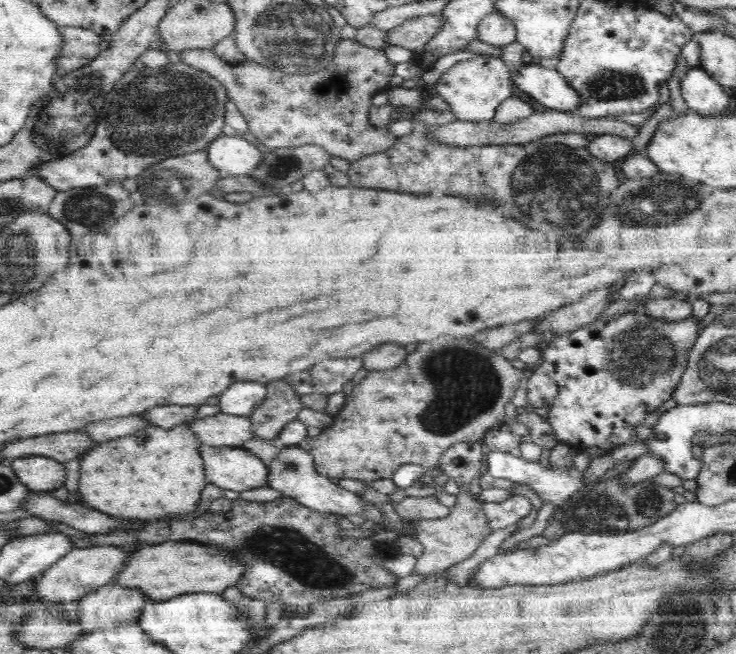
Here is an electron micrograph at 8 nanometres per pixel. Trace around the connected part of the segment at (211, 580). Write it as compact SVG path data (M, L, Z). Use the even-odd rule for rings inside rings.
M166 542L133 551L114 582L123 588L141 590L149 600L165 601L181 594L220 594L238 584L242 573L243 566L215 546Z

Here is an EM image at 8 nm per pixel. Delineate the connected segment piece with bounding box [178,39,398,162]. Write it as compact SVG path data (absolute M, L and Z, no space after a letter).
M342 39L334 50L334 58L324 70L306 74L286 74L266 66L244 60L240 64L230 64L216 56L213 50L182 50L178 58L182 63L193 66L203 74L214 77L226 89L228 99L232 100L247 120L249 131L258 138L260 145L275 149L278 147L297 147L305 144L318 144L326 149L332 157L344 158L354 162L359 158L388 150L398 136L389 128L380 129L369 123L369 110L376 93L385 91L395 66L386 57L384 48L366 47L355 40Z

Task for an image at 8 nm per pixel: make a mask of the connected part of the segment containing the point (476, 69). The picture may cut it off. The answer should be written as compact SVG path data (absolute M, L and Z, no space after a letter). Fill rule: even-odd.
M476 54L473 59L458 62L450 70L446 70L442 78L436 82L436 90L450 105L449 110L457 120L487 122L494 119L502 102L515 94L511 72L512 67L503 61L502 56Z

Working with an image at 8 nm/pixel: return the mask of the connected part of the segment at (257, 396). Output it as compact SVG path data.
M238 381L219 395L221 412L234 416L250 416L253 410L266 398L265 383Z

